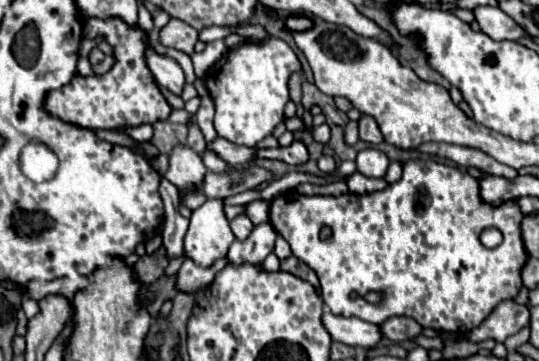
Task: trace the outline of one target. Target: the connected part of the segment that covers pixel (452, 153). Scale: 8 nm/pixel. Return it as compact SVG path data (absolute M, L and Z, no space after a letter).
M422 143L418 147L418 151L428 153L428 155L438 155L444 159L454 161L456 165L468 169L468 167L476 167L482 173L490 173L490 175L502 175L506 179L514 179L518 175L516 169L498 163L496 159L492 159L490 155L486 155L480 149L472 149L472 147L462 147L462 145L450 145L450 143Z

